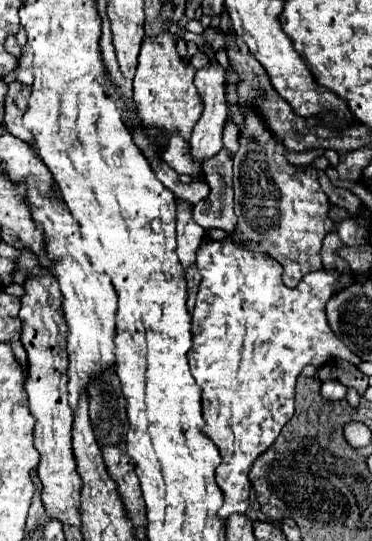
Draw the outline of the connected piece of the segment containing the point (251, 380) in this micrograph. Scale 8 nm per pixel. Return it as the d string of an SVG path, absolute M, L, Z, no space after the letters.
M230 237L226 241L214 241L208 239L202 249L198 251L198 269L202 275L202 283L198 289L198 297L196 297L196 307L192 311L192 335L194 335L194 345L192 351L188 353L188 361L190 361L190 369L192 369L192 377L196 379L196 383L202 387L202 411L204 411L204 421L206 421L206 433L208 437L216 443L216 447L220 447L220 455L222 455L222 463L216 469L216 483L218 487L224 491L224 505L220 509L220 517L228 519L232 513L246 513L248 509L248 495L250 495L250 481L248 481L248 471L252 467L252 463L258 459L260 453L264 453L280 435L280 429L292 419L294 415L294 385L296 385L296 377L302 373L302 369L306 365L314 365L316 369L322 367L324 363L328 363L330 359L344 359L356 365L356 355L352 351L346 349L344 343L340 343L340 339L332 333L328 321L326 321L326 303L328 299L334 295L334 291L340 287L338 281L338 271L330 271L330 269L320 269L304 276L298 287L290 289L282 283L282 265L278 261L274 261L272 257L268 257L266 253L256 253L256 251L248 251L242 245L236 245Z

